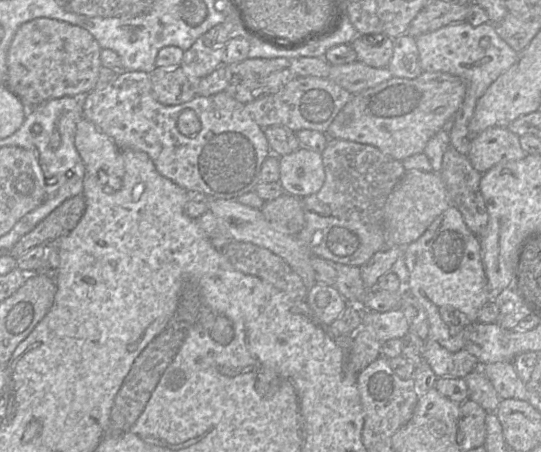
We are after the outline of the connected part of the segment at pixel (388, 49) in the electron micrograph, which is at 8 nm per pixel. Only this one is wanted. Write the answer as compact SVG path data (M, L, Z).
M362 35L350 45L357 54L357 61L373 68L386 68L393 55L393 39L372 39L374 35Z

